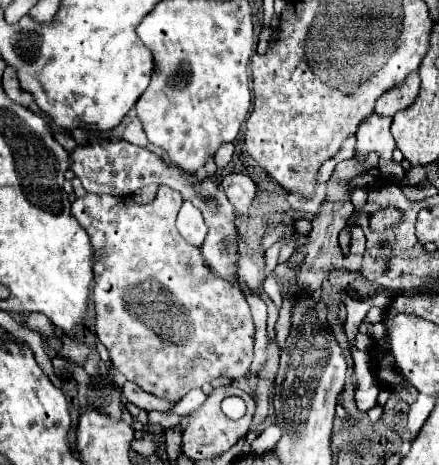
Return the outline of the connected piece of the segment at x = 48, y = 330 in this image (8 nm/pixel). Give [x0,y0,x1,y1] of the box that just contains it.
[25,312,61,350]

